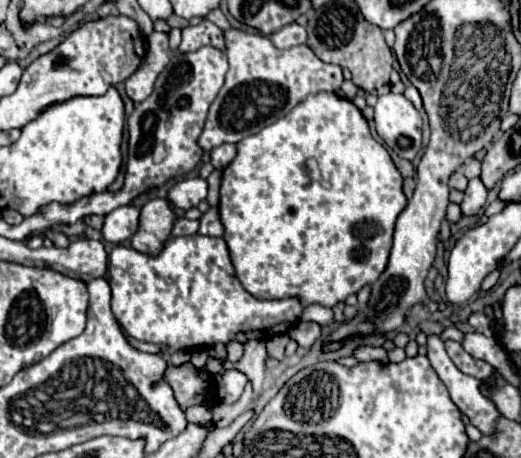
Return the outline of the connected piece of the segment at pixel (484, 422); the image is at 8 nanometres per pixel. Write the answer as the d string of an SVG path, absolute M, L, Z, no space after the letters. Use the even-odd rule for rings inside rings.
M429 335L427 339L427 357L431 361L431 367L439 375L439 379L449 389L449 395L453 403L471 419L471 423L485 435L493 431L493 419L499 417L499 411L495 409L495 403L485 399L481 391L477 389L477 379L461 373L453 361L449 359L443 339L439 335Z

